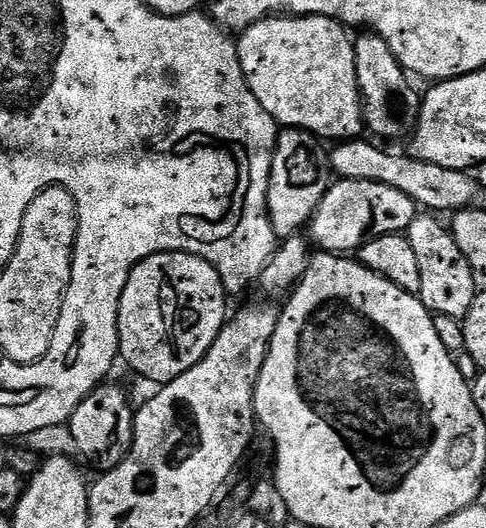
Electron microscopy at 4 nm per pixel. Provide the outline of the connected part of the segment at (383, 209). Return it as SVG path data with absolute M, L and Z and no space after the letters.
M336 180L328 185L317 211L309 222L311 237L327 255L351 255L358 246L369 243L381 235L406 234L409 223L417 216L417 206L409 195L397 191L397 187L385 187L385 183L372 181Z

